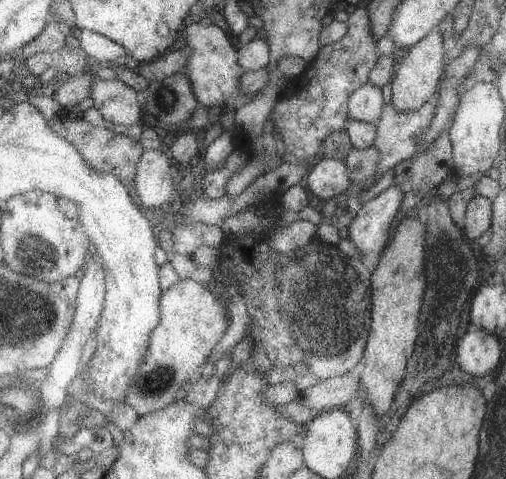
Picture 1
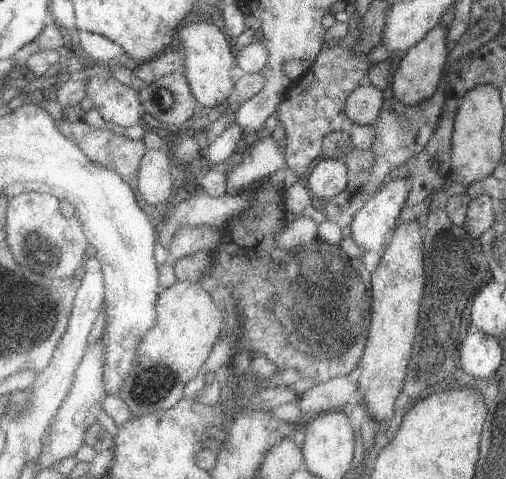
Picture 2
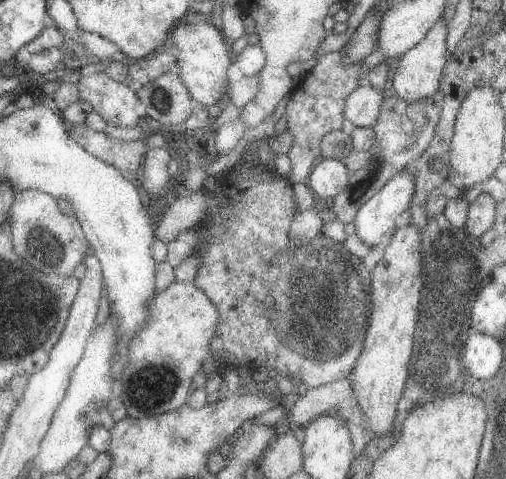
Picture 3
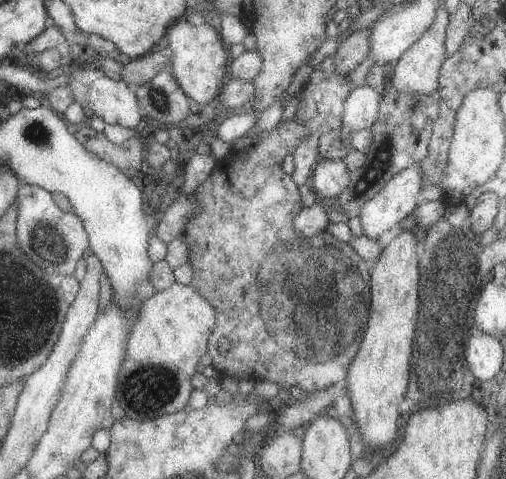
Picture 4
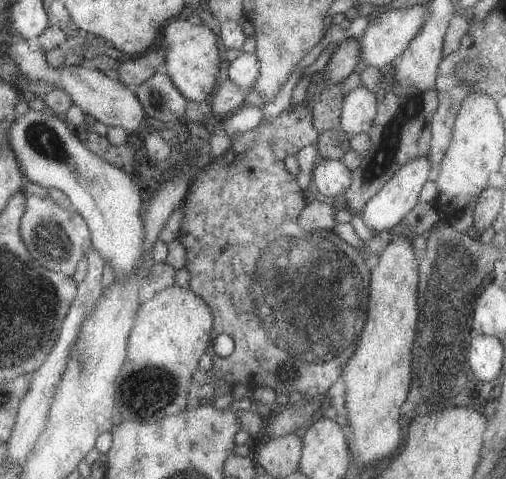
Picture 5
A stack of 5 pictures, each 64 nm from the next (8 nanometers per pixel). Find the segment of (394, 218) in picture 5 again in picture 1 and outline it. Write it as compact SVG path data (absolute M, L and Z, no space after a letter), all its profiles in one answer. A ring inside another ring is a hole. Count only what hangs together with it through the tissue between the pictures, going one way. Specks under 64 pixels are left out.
M397 184L381 190L373 200L361 204L347 226L347 240L361 256L365 252L381 256L389 240L389 228L403 200L403 192Z

